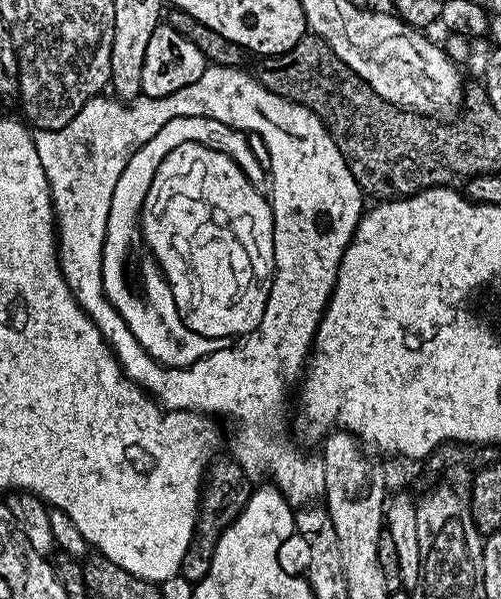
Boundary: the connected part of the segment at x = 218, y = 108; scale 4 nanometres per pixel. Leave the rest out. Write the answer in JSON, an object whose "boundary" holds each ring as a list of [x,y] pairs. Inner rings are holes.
{"boundary":[[[208,66],[203,72],[202,77],[197,81],[193,81],[193,85],[185,85],[185,89],[177,89],[177,93],[167,95],[163,99],[148,99],[140,97],[130,100],[126,103],[114,97],[96,97],[89,100],[81,109],[81,113],[77,113],[77,117],[73,117],[69,121],[69,125],[65,125],[56,131],[36,130],[34,132],[35,144],[37,145],[37,157],[41,157],[41,169],[45,169],[45,177],[49,181],[49,189],[51,190],[51,203],[55,206],[55,225],[57,228],[57,246],[59,248],[59,267],[63,270],[65,281],[69,285],[69,289],[78,299],[79,304],[86,309],[92,321],[101,329],[104,339],[111,344],[112,351],[115,352],[115,358],[119,360],[119,366],[129,378],[139,384],[140,387],[146,389],[164,408],[178,409],[180,411],[198,411],[211,412],[216,416],[228,415],[229,418],[235,419],[235,431],[239,434],[239,448],[233,454],[234,462],[241,465],[241,469],[249,477],[255,475],[271,475],[270,482],[280,491],[284,499],[292,505],[307,505],[310,499],[319,499],[325,489],[325,465],[322,458],[306,459],[303,451],[299,447],[291,444],[291,439],[287,436],[287,394],[291,391],[291,386],[300,382],[301,376],[305,371],[305,364],[308,362],[309,356],[313,350],[315,334],[319,328],[319,322],[323,316],[323,310],[327,308],[327,302],[331,299],[331,290],[335,288],[335,278],[339,272],[341,265],[341,257],[345,253],[345,249],[351,243],[353,233],[357,229],[360,219],[355,215],[355,203],[365,203],[364,192],[360,191],[357,181],[353,177],[353,173],[349,173],[349,165],[345,165],[345,157],[341,157],[341,149],[337,149],[337,145],[333,141],[333,137],[327,132],[327,127],[313,114],[309,109],[305,109],[299,103],[294,103],[292,99],[281,97],[277,93],[273,93],[269,89],[265,89],[265,85],[261,85],[255,80],[254,74],[248,73],[246,70],[238,67],[216,67]],[[177,117],[205,117],[213,121],[221,121],[223,126],[228,129],[234,129],[239,133],[250,133],[252,136],[260,135],[263,143],[267,146],[267,151],[271,154],[271,163],[269,159],[269,175],[271,171],[271,191],[269,190],[269,202],[271,212],[273,213],[273,245],[275,246],[275,264],[271,269],[271,279],[268,280],[267,299],[263,300],[263,311],[259,311],[259,319],[255,319],[255,323],[251,323],[251,327],[247,327],[247,331],[231,331],[231,335],[203,335],[203,331],[195,331],[195,327],[190,327],[188,322],[183,322],[173,311],[173,300],[171,299],[172,286],[168,283],[168,278],[159,268],[159,263],[145,264],[142,261],[133,261],[133,257],[125,257],[123,253],[113,255],[107,253],[107,235],[111,235],[111,207],[115,207],[115,195],[119,195],[119,183],[123,183],[123,175],[127,175],[127,167],[131,167],[131,159],[135,159],[135,155],[160,155],[163,159],[167,156],[168,151],[172,151],[171,146],[171,127],[169,121]],[[161,129],[167,130],[167,135],[161,134]],[[319,222],[327,223],[324,227],[319,227]],[[207,337],[215,337],[215,362],[209,360],[209,343]],[[213,365],[215,375],[209,369]]]}

